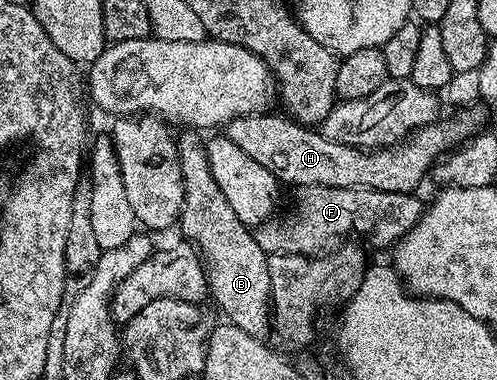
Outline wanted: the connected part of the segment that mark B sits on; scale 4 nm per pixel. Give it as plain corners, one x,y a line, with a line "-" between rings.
184,132
176,138
178,148
178,164
182,164
182,184
184,185
184,199
182,200
182,212
178,230
191,245
195,246
201,259
206,263
208,275
208,287
211,301
220,305
220,310
225,314
231,325
242,328
250,336
258,339
265,337
264,333
270,330
270,307
272,306
272,293
270,292
270,268
268,256
258,248
258,240
255,233
238,220
238,212
230,208
222,188
218,188
218,180
210,172
210,160
208,159
208,147
205,139
196,132

